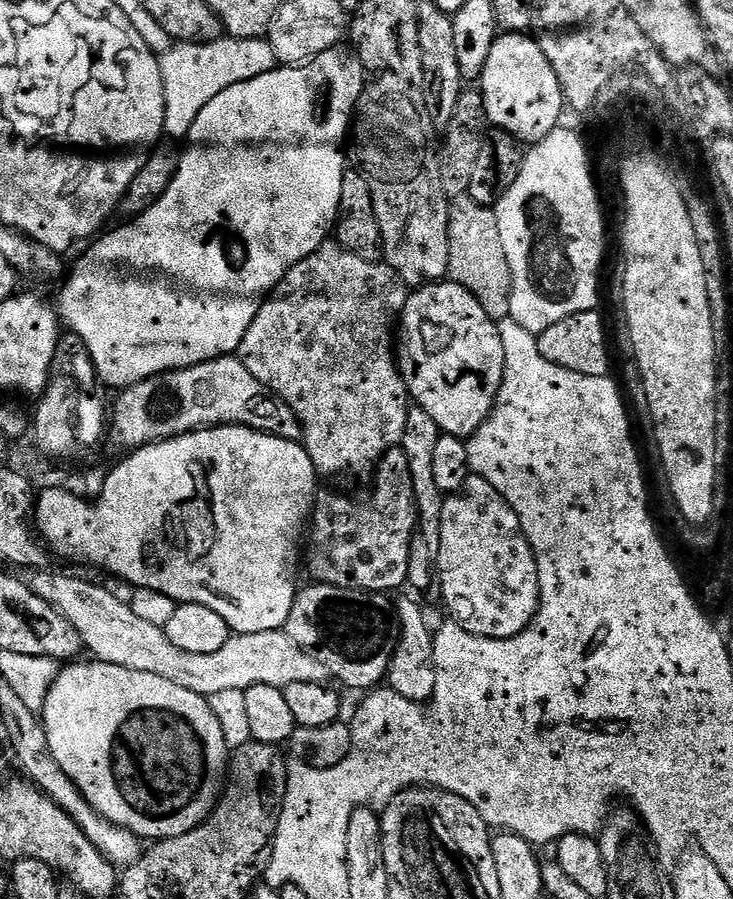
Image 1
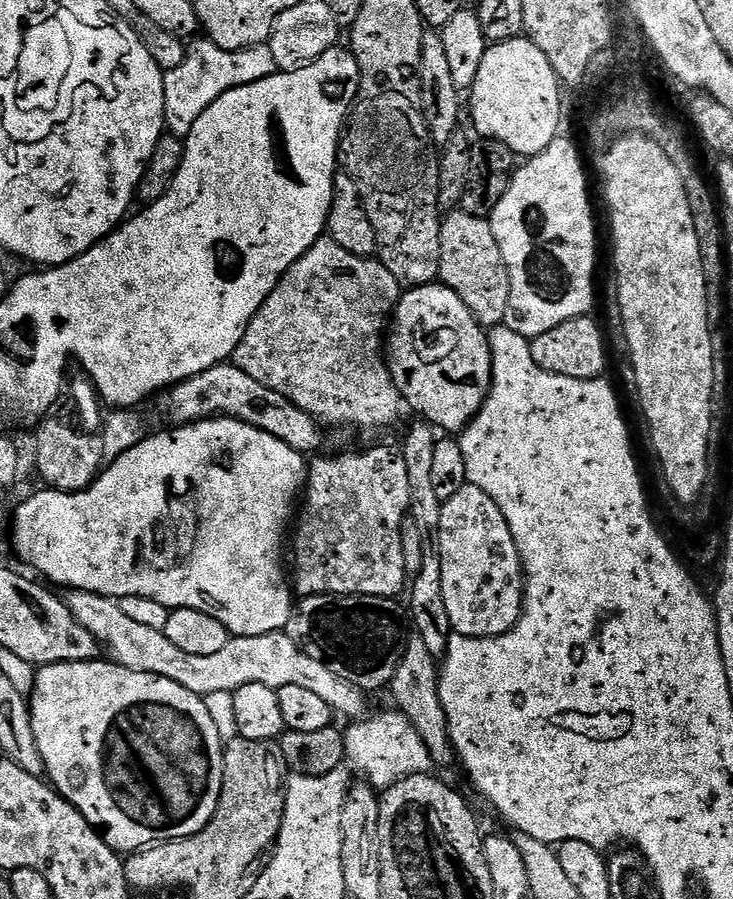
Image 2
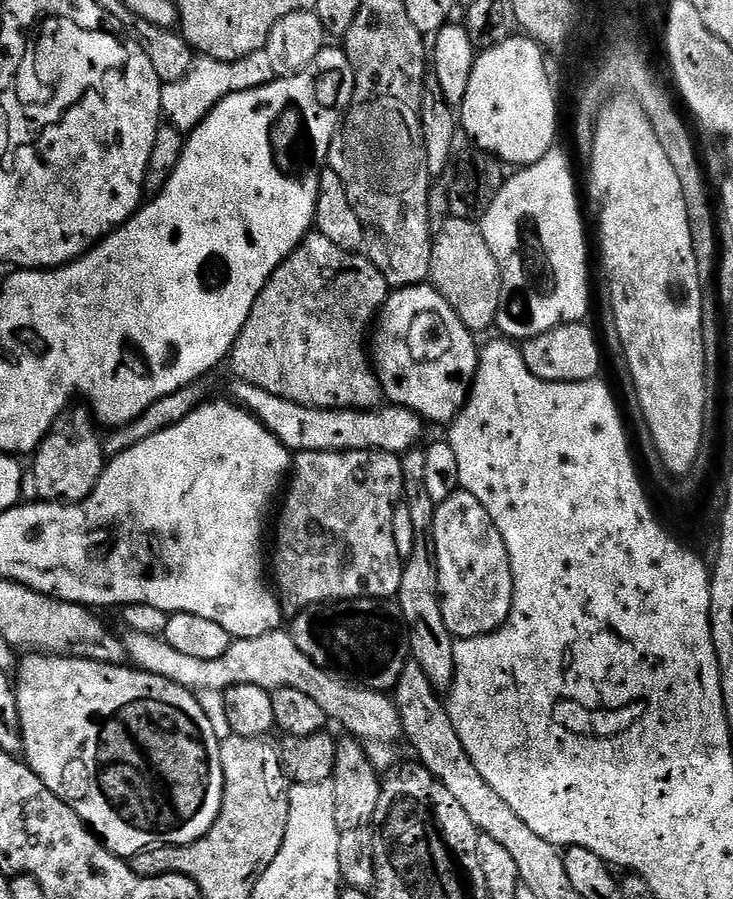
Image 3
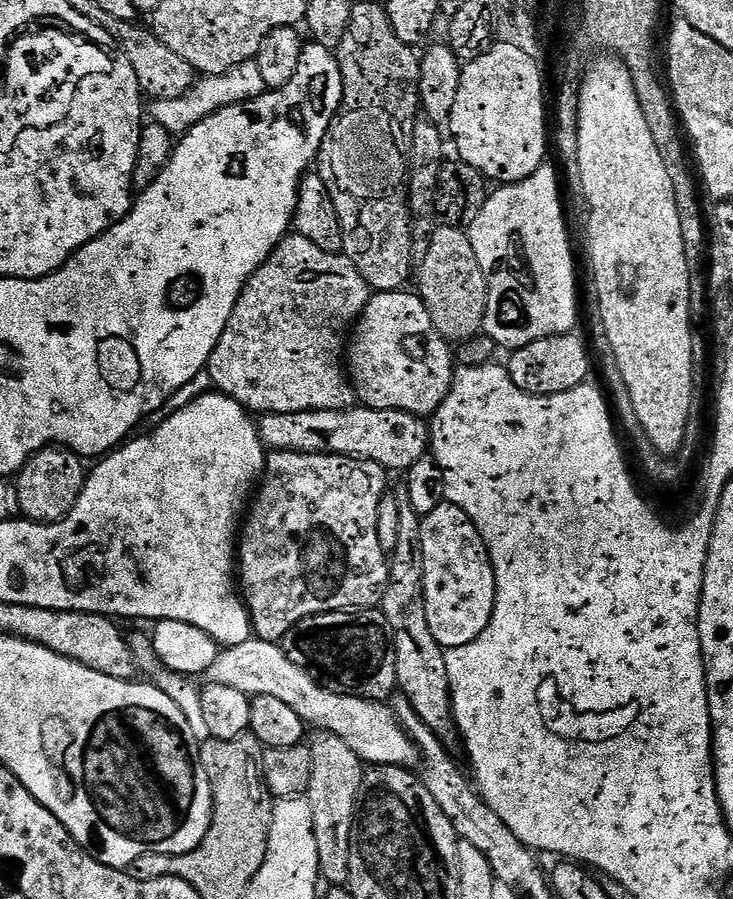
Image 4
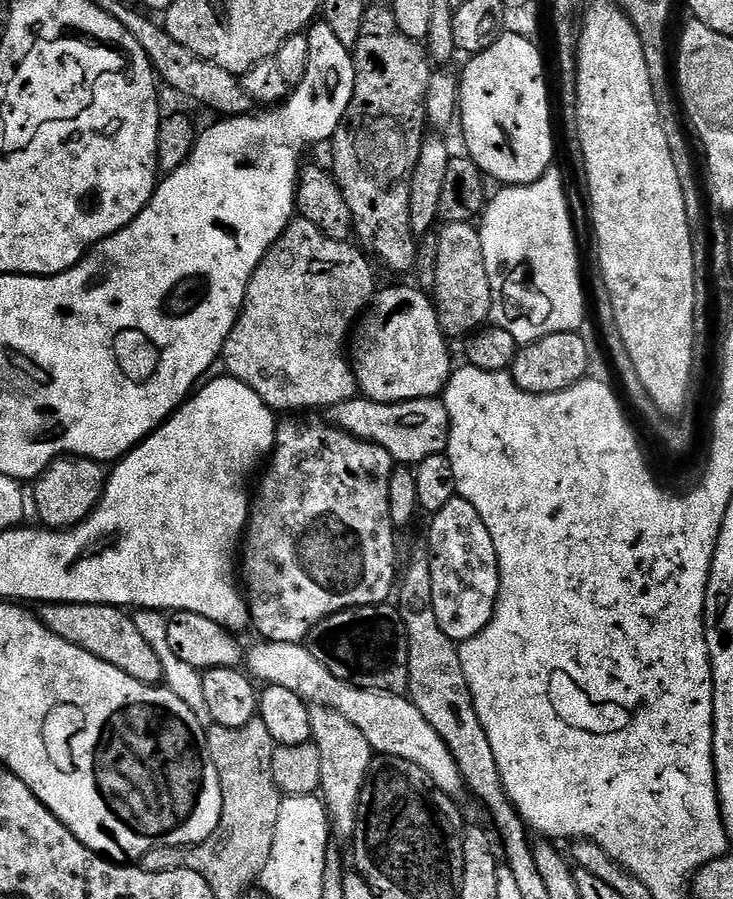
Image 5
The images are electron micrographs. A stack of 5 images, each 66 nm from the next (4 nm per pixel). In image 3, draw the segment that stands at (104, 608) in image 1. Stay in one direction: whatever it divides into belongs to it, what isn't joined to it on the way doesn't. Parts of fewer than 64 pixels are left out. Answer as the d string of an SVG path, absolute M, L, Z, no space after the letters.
M284 630L267 632L258 638L233 639L229 643L226 654L222 654L222 658L209 660L189 658L179 650L174 650L174 646L170 646L159 635L150 632L128 632L123 637L123 641L127 659L139 671L166 678L193 694L206 690L223 692L224 689L233 688L239 684L253 684L269 690L277 688L302 690L302 694L314 698L314 702L322 706L325 717L329 721L337 720L348 731L345 733L363 738L368 742L383 741L385 739L384 724L396 726L400 722L400 712L396 709L395 699L391 695L375 688L357 686L321 668L306 654L302 654L298 646L294 646L291 635Z

